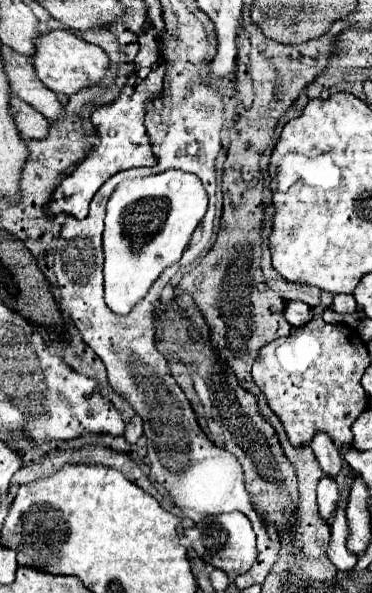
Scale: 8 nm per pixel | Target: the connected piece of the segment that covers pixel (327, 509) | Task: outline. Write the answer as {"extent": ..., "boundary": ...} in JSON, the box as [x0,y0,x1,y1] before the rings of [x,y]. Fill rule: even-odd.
{"extent":[317,474,339,522],"boundary":[[[323,474],[319,480],[319,486],[317,486],[317,504],[319,504],[321,518],[327,522],[333,518],[337,496],[339,496],[337,482],[329,474]]]}

